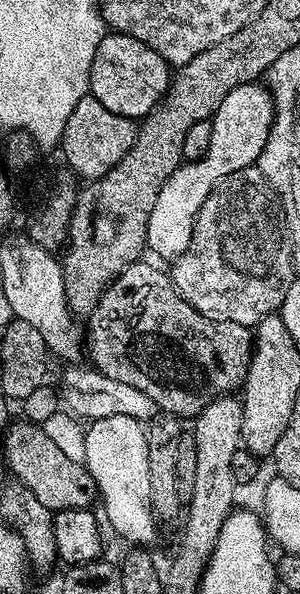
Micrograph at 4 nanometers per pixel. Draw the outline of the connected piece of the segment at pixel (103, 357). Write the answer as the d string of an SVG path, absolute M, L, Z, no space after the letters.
M147 260L130 264L108 285L106 292L102 292L94 312L87 315L86 322L88 322L88 326L86 325L86 354L88 358L89 356L92 357L91 365L95 370L102 376L110 376L110 380L118 380L122 384L130 384L134 388L138 388L138 392L146 392L146 396L150 396L150 400L154 400L157 408L167 415L175 416L181 420L195 419L196 415L202 413L206 404L210 404L213 398L228 396L239 391L248 376L248 365L252 359L252 347L254 345L253 331L242 324L219 322L213 318L202 316L202 312L198 312L198 308L194 308L184 298L181 298L179 292L176 291L176 287L172 284L171 277L165 271L163 274L158 267L151 266Z

